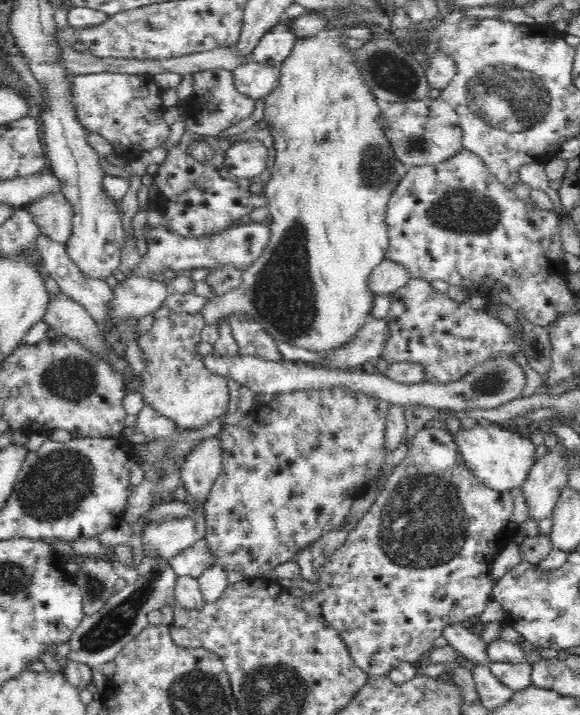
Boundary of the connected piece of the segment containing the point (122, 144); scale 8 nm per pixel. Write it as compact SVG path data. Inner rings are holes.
M66 74L68 103L77 124L87 133L100 134L114 146L113 150L126 161L140 157L143 151L162 148L171 128L164 120L160 99L161 88L151 74Z

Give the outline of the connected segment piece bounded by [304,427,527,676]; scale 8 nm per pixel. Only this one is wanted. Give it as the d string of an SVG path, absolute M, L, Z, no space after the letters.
M424 427L416 435L407 452L406 458L394 468L394 471L389 476L386 488L378 494L376 501L371 506L372 508L363 514L364 517L350 530L347 540L334 552L330 557L329 563L323 568L321 572L323 575L318 584L321 591L318 594L309 594L304 597L304 609L316 616L327 618L327 621L331 622L332 626L335 626L341 632L356 664L367 675L371 674L372 676L388 674L402 660L419 662L419 659L434 644L443 641L444 629L458 623L464 624L464 622L478 620L486 612L485 608L491 600L494 586L489 575L492 563L500 554L500 551L512 542L513 530L516 525L522 524L527 518L527 507L521 488L498 491L479 483L464 465L463 460L459 458L460 455L456 448L456 443L452 441L452 435L448 430L437 427Z

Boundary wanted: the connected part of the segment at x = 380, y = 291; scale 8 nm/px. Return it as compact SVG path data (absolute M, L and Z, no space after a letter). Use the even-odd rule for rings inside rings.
M383 261L370 270L370 274L366 278L366 287L368 287L366 291L372 293L372 298L390 295L400 286L404 286L404 282L408 278L409 274L404 266Z

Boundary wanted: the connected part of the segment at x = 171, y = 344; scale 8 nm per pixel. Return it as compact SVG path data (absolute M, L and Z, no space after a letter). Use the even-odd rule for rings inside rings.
M160 306L150 330L144 331L137 340L147 355L146 368L141 372L144 404L153 406L182 428L200 428L212 421L223 422L230 410L228 381L210 373L204 367L201 355L194 349L201 341L204 324L201 312L175 313Z

